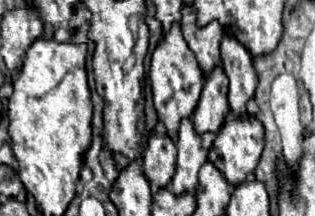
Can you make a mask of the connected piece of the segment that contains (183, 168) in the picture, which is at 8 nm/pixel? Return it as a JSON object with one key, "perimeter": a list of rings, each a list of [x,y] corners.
{"perimeter":[[[189,118],[181,120],[179,134],[177,134],[177,172],[169,184],[169,190],[175,196],[181,194],[195,194],[197,190],[197,174],[199,168],[207,162],[209,148],[215,140],[215,134],[207,132],[197,136],[193,132],[193,122]]]}

